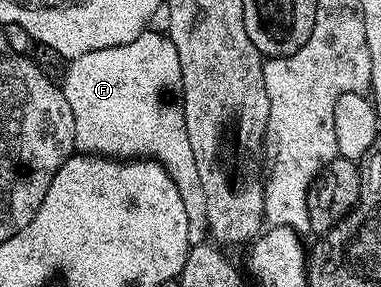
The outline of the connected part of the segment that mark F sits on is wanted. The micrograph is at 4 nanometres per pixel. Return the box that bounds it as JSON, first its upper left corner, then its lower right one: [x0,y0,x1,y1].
[62,32,209,246]

